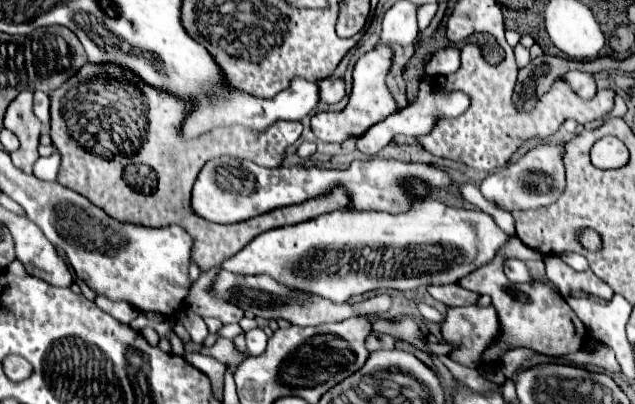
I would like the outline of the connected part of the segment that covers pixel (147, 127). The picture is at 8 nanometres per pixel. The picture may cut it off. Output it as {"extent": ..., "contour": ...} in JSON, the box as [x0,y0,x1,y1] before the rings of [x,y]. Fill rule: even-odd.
{"extent":[50,65,348,271],"contour":[[[84,65],[76,77],[50,93],[50,101],[50,135],[62,155],[58,183],[84,195],[120,223],[142,227],[182,227],[194,241],[192,261],[200,267],[200,271],[210,271],[222,265],[222,261],[236,255],[264,231],[294,225],[334,209],[344,209],[348,203],[346,191],[334,189],[326,195],[326,199],[274,209],[250,221],[234,225],[206,221],[196,215],[190,205],[192,185],[202,165],[208,159],[232,155],[262,167],[278,167],[286,147],[300,137],[300,123],[274,123],[274,127],[266,129],[262,135],[254,135],[244,127],[230,127],[214,129],[198,139],[184,139],[180,137],[178,127],[186,105],[180,99],[174,99],[174,95],[154,91],[154,87],[134,79],[130,71],[122,71],[118,65]],[[122,151],[136,153],[126,155]]]}

